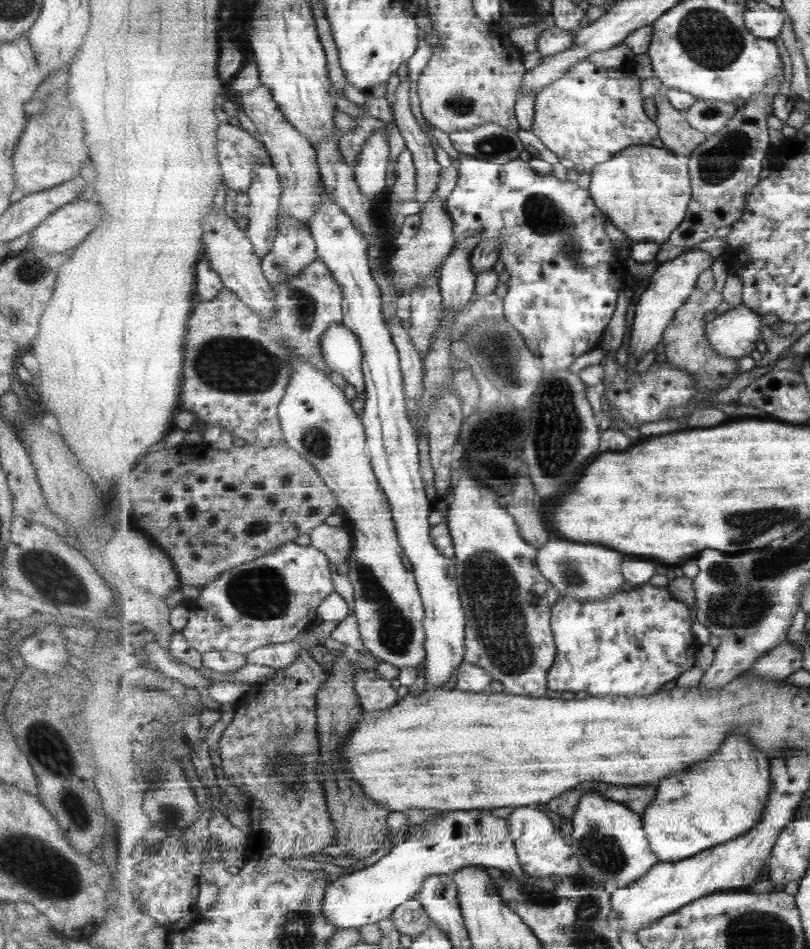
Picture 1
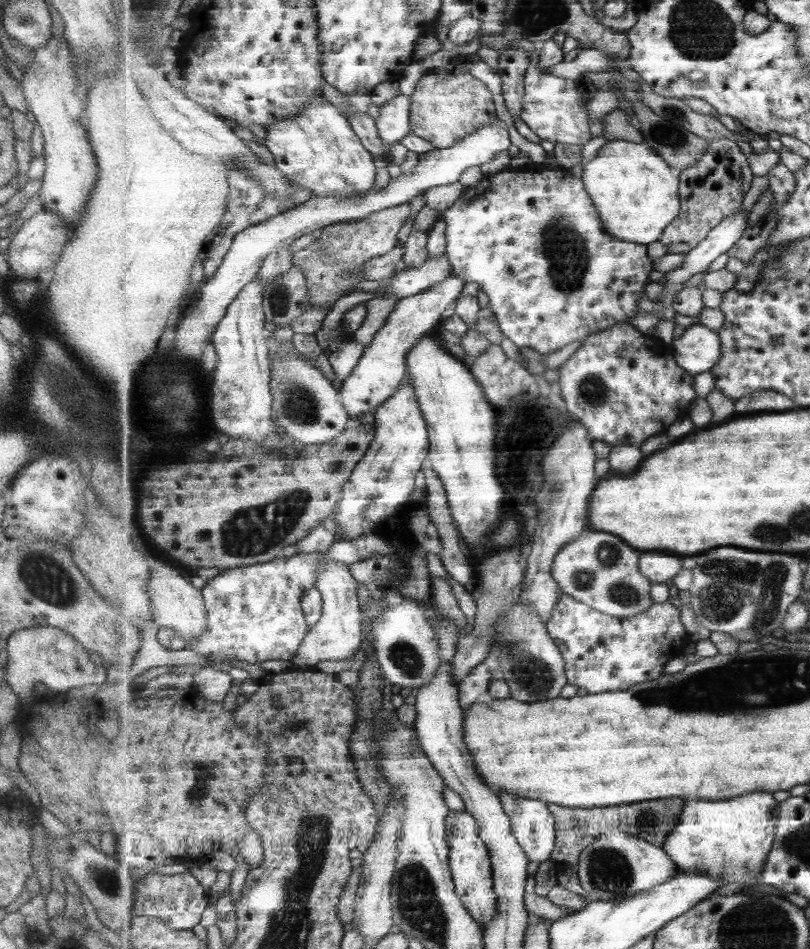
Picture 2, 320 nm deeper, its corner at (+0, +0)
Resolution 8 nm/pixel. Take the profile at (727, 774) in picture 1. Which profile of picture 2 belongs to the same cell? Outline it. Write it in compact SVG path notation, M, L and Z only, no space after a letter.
M752 792L729 800L686 800L681 824L671 832L664 849L679 869L708 872L713 880L755 884L762 874L776 839L780 803L769 792Z

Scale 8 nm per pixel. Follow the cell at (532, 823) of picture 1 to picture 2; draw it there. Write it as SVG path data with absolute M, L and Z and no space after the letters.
M501 792L501 802L505 812L511 817L513 834L528 853L529 860L539 864L549 860L556 847L556 818L550 811L550 802L519 798L511 792Z

